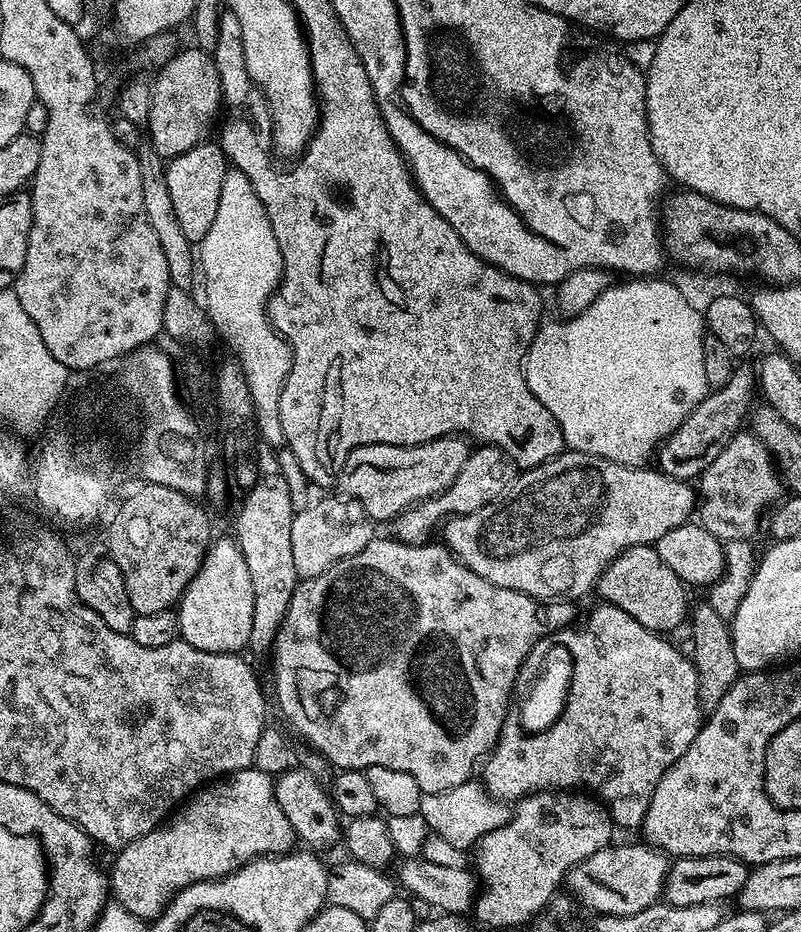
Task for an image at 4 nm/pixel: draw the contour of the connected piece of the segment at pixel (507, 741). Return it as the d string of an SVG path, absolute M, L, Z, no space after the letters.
M601 603L599 607L589 614L588 621L585 624L581 623L576 628L580 636L564 635L563 642L559 644L563 651L568 651L567 659L576 667L576 680L570 680L568 697L565 700L564 709L560 716L548 729L538 733L529 732L525 734L519 727L505 726L500 731L500 737L495 748L491 749L490 755L483 761L482 772L484 768L484 778L482 778L482 784L490 795L505 802L519 802L525 796L530 796L532 793L541 790L584 789L591 793L593 797L598 798L600 803L608 809L608 813L612 815L613 825L617 829L639 829L646 818L650 798L654 794L658 782L664 777L664 772L671 764L678 762L678 758L682 758L682 754L686 754L690 742L694 742L694 738L700 732L702 709L698 698L698 676L691 659L685 653L683 656L674 645L667 644L664 641L667 639L663 635L651 632L646 626L634 622L634 618L630 618L630 614L626 614L626 610L618 610L618 606Z

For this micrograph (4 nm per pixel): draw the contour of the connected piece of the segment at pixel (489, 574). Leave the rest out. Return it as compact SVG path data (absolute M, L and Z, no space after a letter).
M565 450L560 453L558 456L553 456L551 460L548 460L545 464L537 464L535 468L529 468L527 470L521 471L519 473L520 477L513 479L511 483L509 483L504 495L499 496L497 500L494 502L490 502L489 504L483 504L482 507L477 510L477 512L471 512L470 514L466 514L465 516L454 516L451 517L443 525L444 528L444 537L442 537L443 543L446 545L449 552L452 553L456 559L461 560L463 564L465 564L470 570L474 570L474 574L478 574L482 578L486 578L486 582L494 582L494 586L502 586L503 588L509 588L510 590L518 590L522 594L526 594L527 596L535 596L537 600L541 602L556 602L561 598L572 598L568 596L584 596L588 591L595 589L597 587L598 581L600 579L600 575L604 573L604 569L608 567L608 563L613 560L620 552L625 552L627 548L630 546L634 546L635 544L650 544L655 545L656 540L658 538L662 538L662 534L666 534L666 530L674 530L678 526L682 526L683 524L689 523L693 519L694 513L698 508L698 492L695 487L687 480L679 480L678 478L674 478L673 476L667 476L665 472L661 472L652 466L633 466L631 464L615 464L614 462L610 462L606 458L602 458L601 456L591 456L590 454L586 454L585 452L573 452L571 450Z

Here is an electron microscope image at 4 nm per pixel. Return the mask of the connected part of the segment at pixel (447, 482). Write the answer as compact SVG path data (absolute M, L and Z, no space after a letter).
M454 435L414 446L393 444L358 446L353 448L344 465L340 467L339 491L345 497L360 503L373 522L395 521L407 508L445 492L452 485L468 457L470 444L467 443L469 444L467 439Z

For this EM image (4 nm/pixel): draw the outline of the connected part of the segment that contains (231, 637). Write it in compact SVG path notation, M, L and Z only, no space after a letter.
M213 539L208 546L198 574L188 583L178 605L180 617L179 639L190 646L207 652L230 652L240 654L247 649L250 625L254 623L254 586L250 586L250 570L246 570L246 558L240 553L235 539Z

